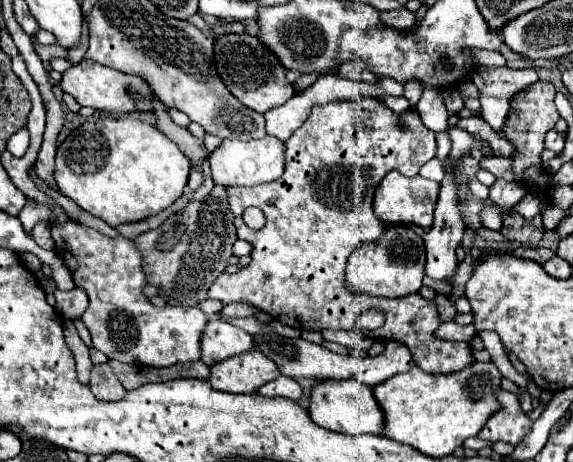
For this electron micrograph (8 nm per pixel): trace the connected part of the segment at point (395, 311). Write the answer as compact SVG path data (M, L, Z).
M409 294L407 298L367 298L367 308L381 308L385 312L385 326L379 328L379 340L395 340L403 342L413 356L415 366L429 374L451 374L459 372L471 364L475 358L471 354L471 346L467 342L449 342L435 336L435 330L441 324L439 310L435 300L425 300L419 294Z

